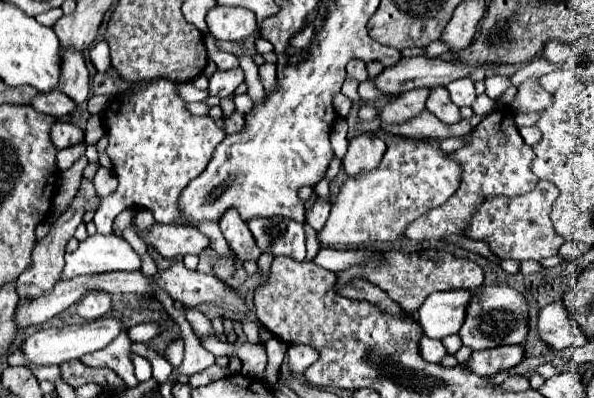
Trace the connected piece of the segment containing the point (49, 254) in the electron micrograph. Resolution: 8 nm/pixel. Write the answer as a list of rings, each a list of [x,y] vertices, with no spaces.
[[[83,179],[81,187],[79,187],[79,193],[75,195],[71,207],[59,217],[59,221],[55,225],[51,225],[51,233],[45,239],[37,241],[37,245],[33,249],[33,267],[27,269],[25,273],[21,273],[19,279],[17,279],[17,295],[19,295],[19,299],[35,299],[35,297],[41,297],[41,295],[47,295],[49,291],[53,291],[55,283],[61,277],[61,267],[65,265],[65,259],[63,259],[65,243],[73,237],[73,233],[77,229],[77,223],[81,223],[81,219],[83,219],[83,213],[89,211],[89,209],[95,211],[99,207],[99,201],[101,199],[97,197],[97,193],[93,189],[93,183]]]

